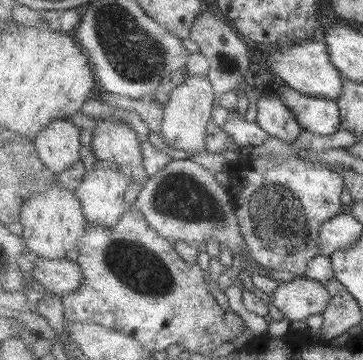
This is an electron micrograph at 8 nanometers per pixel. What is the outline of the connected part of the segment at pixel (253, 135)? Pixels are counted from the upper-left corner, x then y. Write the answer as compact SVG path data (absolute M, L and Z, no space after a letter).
M235 110L229 112L228 121L219 130L231 137L239 147L241 146L261 146L269 133L265 132L257 123L247 122L243 115L239 115Z

